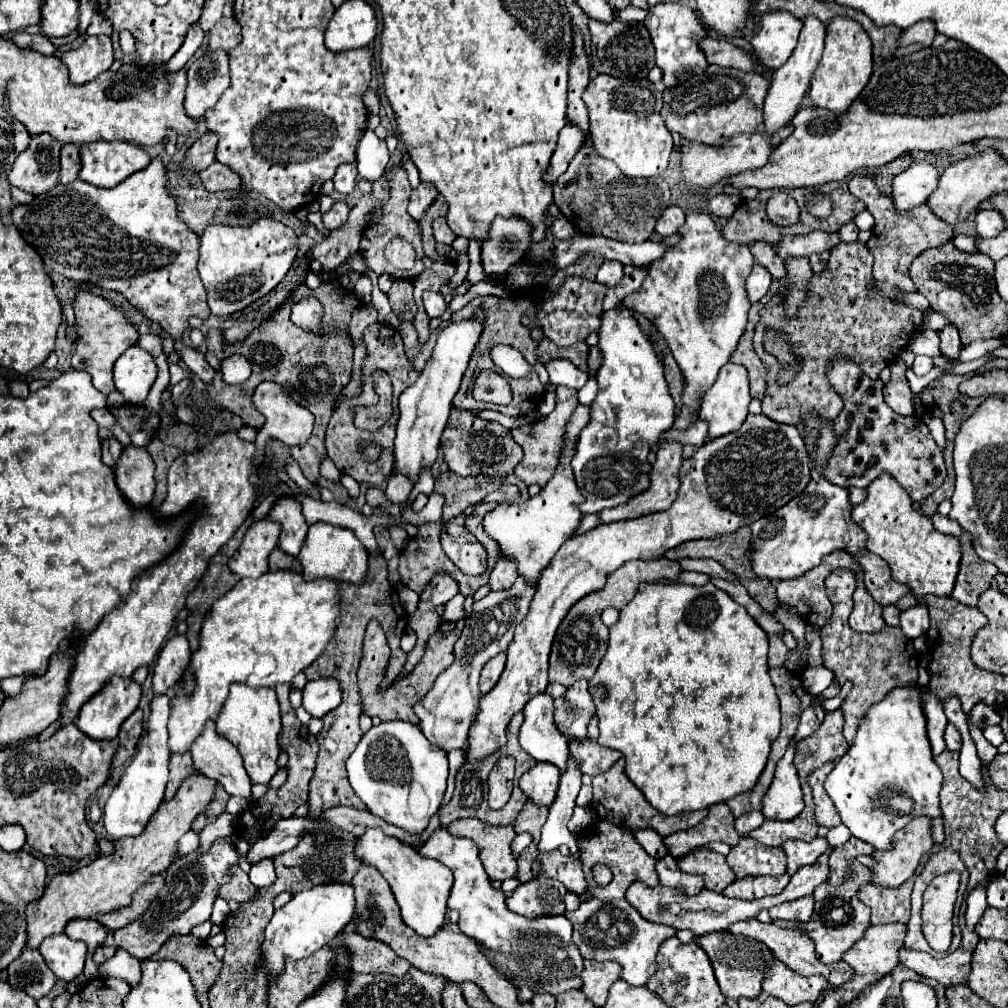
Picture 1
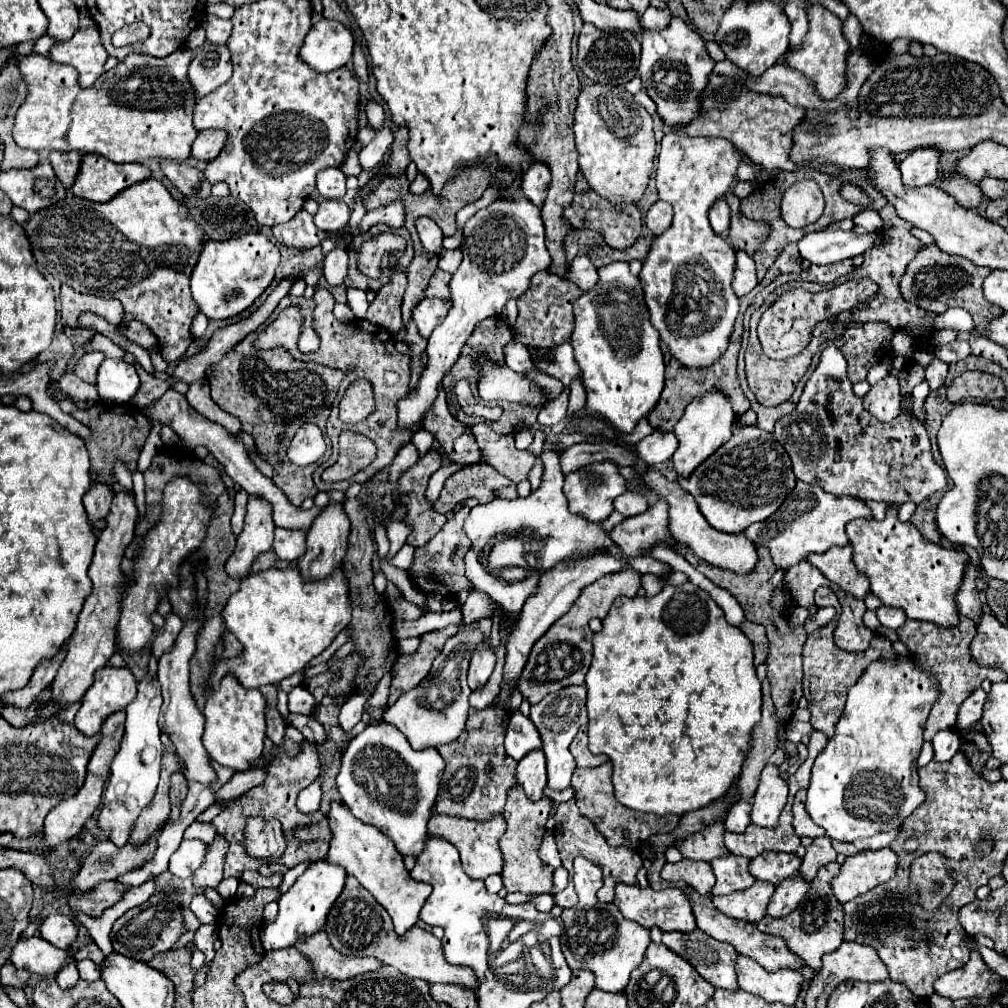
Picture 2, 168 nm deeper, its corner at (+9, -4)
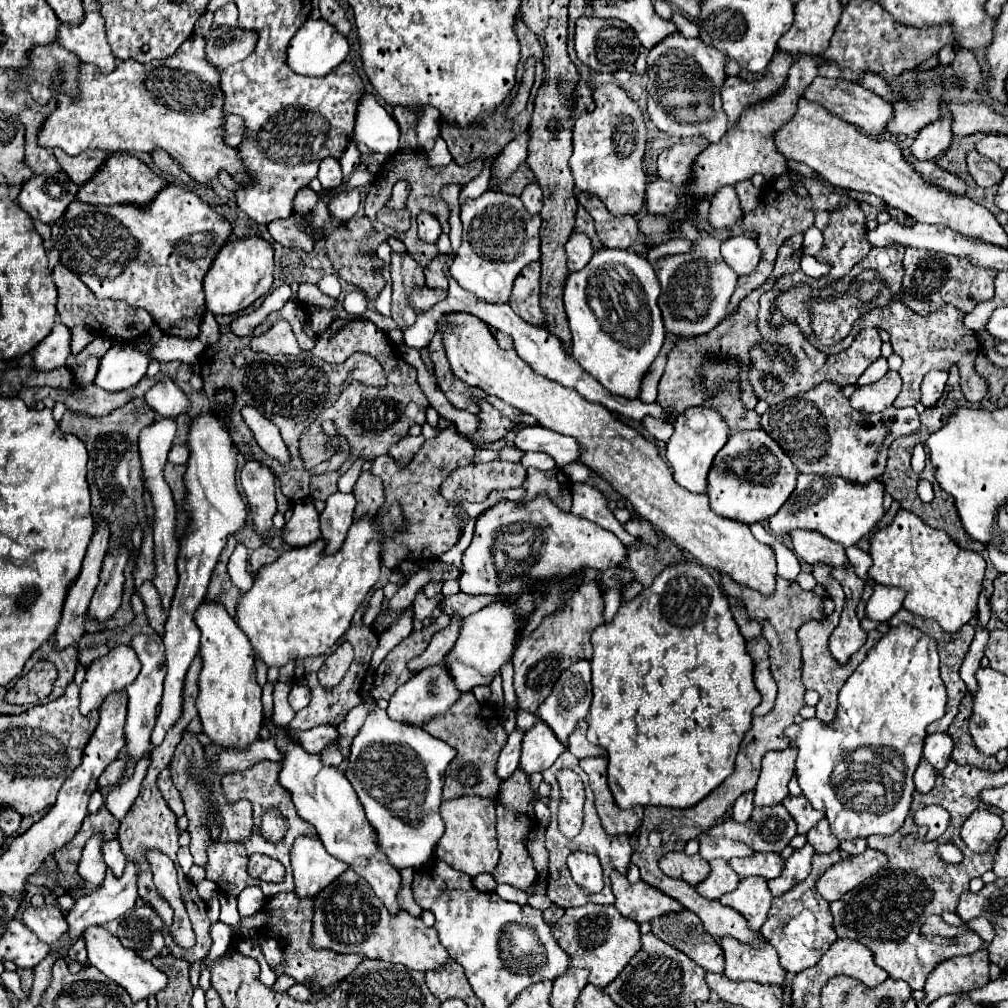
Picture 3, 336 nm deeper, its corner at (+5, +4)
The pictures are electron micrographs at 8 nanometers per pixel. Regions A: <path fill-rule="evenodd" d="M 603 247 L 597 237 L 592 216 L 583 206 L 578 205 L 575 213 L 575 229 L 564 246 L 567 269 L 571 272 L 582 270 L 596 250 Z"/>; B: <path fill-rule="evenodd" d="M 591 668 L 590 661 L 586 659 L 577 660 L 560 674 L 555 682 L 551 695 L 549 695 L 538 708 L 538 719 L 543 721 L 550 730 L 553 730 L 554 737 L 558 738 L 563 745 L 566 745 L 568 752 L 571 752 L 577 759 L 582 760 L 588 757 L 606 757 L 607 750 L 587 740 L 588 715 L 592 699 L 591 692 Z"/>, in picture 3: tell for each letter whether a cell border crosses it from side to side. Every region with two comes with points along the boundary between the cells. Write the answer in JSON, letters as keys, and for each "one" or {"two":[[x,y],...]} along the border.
{"A":{"two":[[574,231],[583,232],[595,250]]},"B":{"two":[[587,719],[582,719],[574,727],[567,736],[567,744]]}}

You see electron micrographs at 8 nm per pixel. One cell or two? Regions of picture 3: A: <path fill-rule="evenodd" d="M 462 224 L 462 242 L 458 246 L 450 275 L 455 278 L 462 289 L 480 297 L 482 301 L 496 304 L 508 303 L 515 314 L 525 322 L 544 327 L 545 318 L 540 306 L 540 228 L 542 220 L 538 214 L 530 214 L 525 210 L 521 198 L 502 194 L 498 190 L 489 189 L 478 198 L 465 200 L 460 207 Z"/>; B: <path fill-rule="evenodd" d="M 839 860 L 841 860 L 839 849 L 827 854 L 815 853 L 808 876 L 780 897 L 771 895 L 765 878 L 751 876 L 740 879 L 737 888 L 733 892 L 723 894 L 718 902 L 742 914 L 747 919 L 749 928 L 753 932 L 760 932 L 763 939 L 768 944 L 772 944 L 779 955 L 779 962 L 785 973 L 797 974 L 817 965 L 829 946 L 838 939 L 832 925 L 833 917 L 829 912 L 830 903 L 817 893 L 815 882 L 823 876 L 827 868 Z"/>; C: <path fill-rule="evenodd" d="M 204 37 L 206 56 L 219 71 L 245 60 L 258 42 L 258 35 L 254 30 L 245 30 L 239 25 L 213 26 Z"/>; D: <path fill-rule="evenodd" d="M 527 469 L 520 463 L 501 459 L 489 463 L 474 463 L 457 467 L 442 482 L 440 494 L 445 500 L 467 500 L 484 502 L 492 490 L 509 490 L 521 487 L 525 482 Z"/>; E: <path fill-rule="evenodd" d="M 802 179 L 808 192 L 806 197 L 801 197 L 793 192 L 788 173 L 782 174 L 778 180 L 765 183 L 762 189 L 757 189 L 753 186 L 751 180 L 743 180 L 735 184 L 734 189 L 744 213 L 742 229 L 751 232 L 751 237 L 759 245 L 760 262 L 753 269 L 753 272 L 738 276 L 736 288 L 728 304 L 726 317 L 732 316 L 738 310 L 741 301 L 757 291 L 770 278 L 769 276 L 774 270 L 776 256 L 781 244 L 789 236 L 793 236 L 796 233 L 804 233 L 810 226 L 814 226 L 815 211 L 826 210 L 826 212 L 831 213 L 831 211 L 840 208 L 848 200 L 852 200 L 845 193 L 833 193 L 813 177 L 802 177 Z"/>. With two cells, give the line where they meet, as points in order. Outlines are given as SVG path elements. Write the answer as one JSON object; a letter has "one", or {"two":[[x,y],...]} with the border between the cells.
{"A":{"two":[[538,261],[529,262],[516,275],[512,282],[508,302]]},"B":{"two":[[774,897],[771,900],[765,920],[759,928],[760,931]]},"C":"one","D":"one","E":{"two":[[760,189],[758,204],[753,209],[744,213]]}}

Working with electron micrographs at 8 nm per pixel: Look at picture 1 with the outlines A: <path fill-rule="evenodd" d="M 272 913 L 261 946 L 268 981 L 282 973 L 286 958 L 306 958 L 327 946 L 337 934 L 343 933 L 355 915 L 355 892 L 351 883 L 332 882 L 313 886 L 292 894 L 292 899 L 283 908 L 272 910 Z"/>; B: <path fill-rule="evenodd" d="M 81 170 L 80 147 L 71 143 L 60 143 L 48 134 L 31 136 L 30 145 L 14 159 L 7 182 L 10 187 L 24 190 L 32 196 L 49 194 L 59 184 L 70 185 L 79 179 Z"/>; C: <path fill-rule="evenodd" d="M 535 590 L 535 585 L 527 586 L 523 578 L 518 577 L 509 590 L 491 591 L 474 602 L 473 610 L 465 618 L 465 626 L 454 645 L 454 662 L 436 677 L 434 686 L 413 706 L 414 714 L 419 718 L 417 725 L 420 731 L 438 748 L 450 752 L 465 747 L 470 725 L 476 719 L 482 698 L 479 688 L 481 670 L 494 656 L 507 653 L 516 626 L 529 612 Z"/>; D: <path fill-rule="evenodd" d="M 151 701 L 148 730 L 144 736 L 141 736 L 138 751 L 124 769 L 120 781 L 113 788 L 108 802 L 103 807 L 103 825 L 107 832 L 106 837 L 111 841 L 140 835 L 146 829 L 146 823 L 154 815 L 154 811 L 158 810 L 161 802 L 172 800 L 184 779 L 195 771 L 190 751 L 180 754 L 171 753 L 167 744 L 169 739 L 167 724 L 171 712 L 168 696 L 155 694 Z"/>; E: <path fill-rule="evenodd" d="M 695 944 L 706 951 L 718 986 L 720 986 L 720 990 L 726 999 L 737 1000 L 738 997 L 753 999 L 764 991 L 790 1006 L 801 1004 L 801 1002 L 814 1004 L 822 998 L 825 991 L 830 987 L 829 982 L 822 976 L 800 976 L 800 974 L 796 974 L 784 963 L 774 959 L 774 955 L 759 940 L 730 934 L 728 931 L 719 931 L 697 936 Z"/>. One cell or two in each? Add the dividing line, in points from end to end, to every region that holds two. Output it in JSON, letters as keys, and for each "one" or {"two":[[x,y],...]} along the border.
{"A":"one","B":{"two":[[63,144],[59,149],[58,155],[60,183]]},"C":"one","D":{"two":[[171,753],[169,755],[168,780],[163,800]]},"E":{"two":[[775,960],[763,974],[761,980],[761,988],[763,990]]}}

